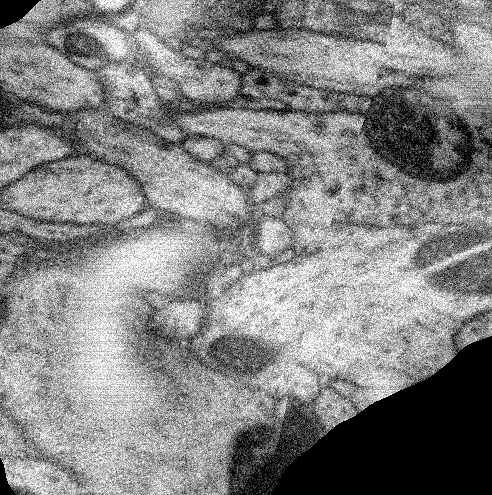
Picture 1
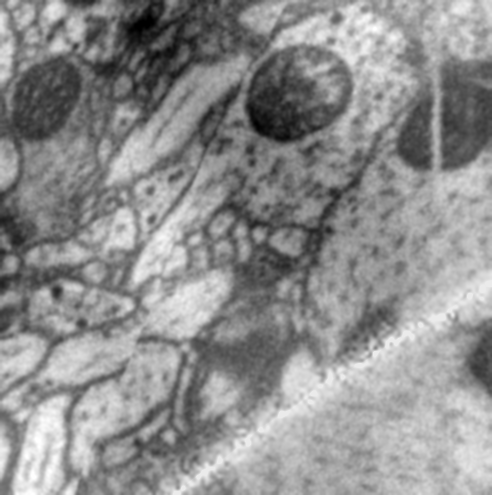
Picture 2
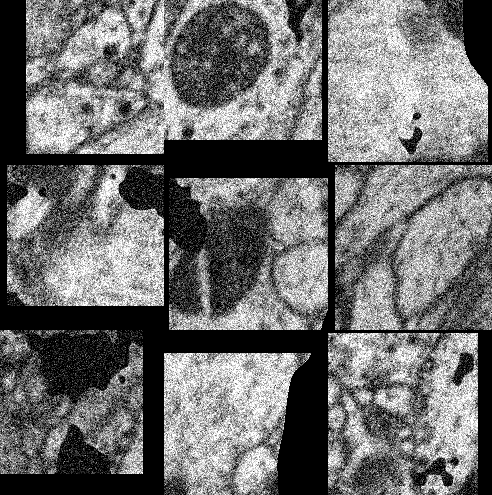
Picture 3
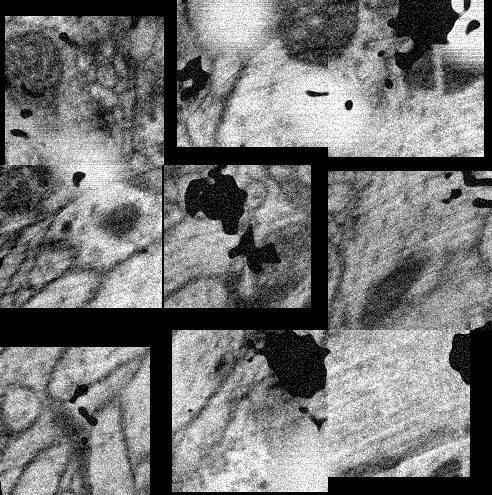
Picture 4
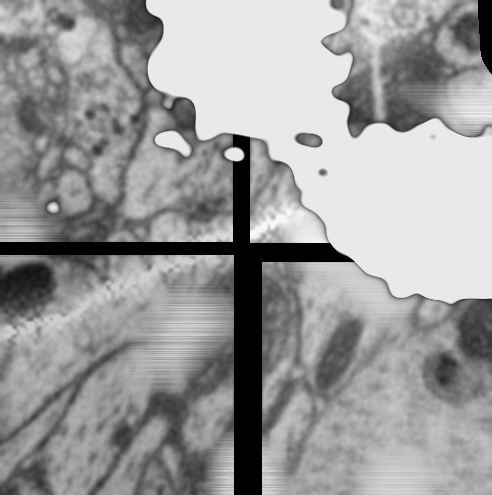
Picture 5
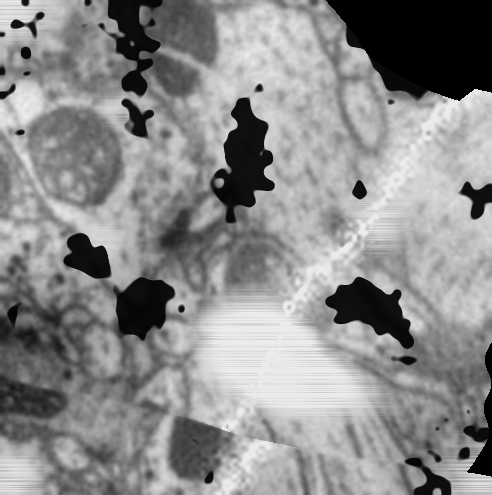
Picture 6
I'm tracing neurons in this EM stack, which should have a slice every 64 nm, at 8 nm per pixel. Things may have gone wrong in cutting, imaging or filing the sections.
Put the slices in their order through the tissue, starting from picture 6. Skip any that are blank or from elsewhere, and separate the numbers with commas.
6, 5, 4, 3, 2, 1

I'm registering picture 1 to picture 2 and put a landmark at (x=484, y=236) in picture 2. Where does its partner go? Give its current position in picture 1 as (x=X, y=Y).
(x=384, y=346)

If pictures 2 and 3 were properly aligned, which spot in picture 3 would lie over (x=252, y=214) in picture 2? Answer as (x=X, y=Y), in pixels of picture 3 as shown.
(x=354, y=376)

